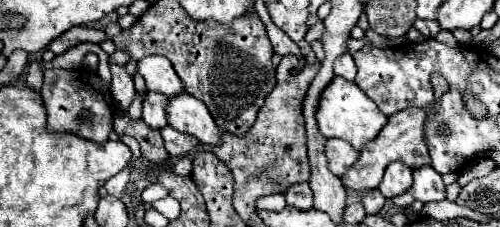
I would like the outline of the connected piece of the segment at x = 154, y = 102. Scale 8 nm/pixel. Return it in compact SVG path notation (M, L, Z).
M149 91L143 103L143 121L155 129L161 129L167 125L167 97L155 91Z

